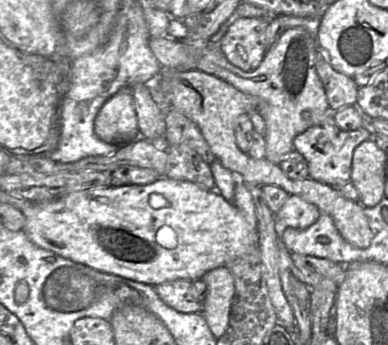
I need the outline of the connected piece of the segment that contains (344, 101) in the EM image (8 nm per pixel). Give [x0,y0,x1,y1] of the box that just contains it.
[315,48,359,111]

